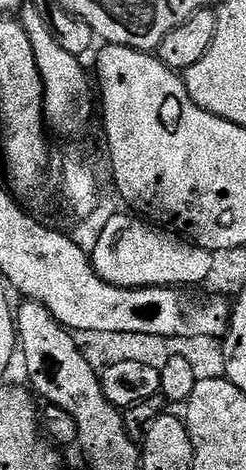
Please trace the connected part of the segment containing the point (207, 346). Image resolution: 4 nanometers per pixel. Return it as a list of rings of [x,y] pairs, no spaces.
[[[78,330],[71,332],[77,350],[87,363],[101,373],[108,366],[117,363],[135,362],[151,366],[158,371],[175,356],[184,356],[193,367],[198,381],[214,381],[226,375],[226,359],[221,341],[207,337],[180,338],[179,336],[150,335],[139,333],[105,333],[98,330]]]

